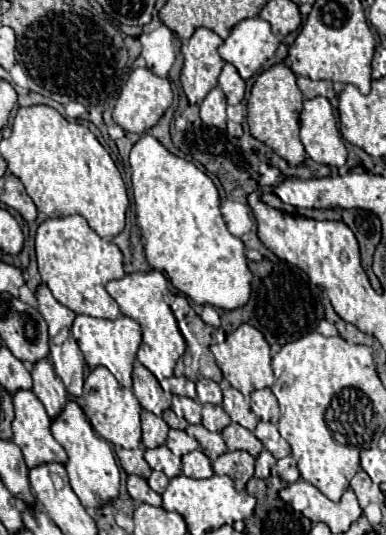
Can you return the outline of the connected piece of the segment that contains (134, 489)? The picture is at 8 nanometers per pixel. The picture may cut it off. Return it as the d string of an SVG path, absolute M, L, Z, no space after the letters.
M128 475L128 481L126 481L126 489L130 493L130 497L138 503L148 503L152 507L160 507L162 505L162 499L156 491L152 491L146 483L146 479L138 477L138 475Z

